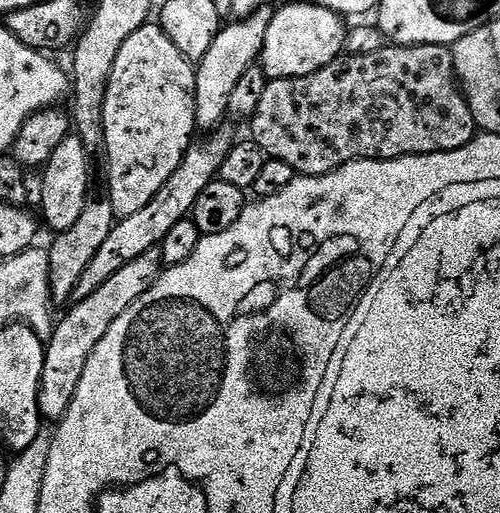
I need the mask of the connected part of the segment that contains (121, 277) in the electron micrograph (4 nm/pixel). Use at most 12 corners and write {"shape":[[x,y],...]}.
{"shape":[[159,248],[75,302],[46,342],[40,411],[70,407],[102,335],[160,278]]}

